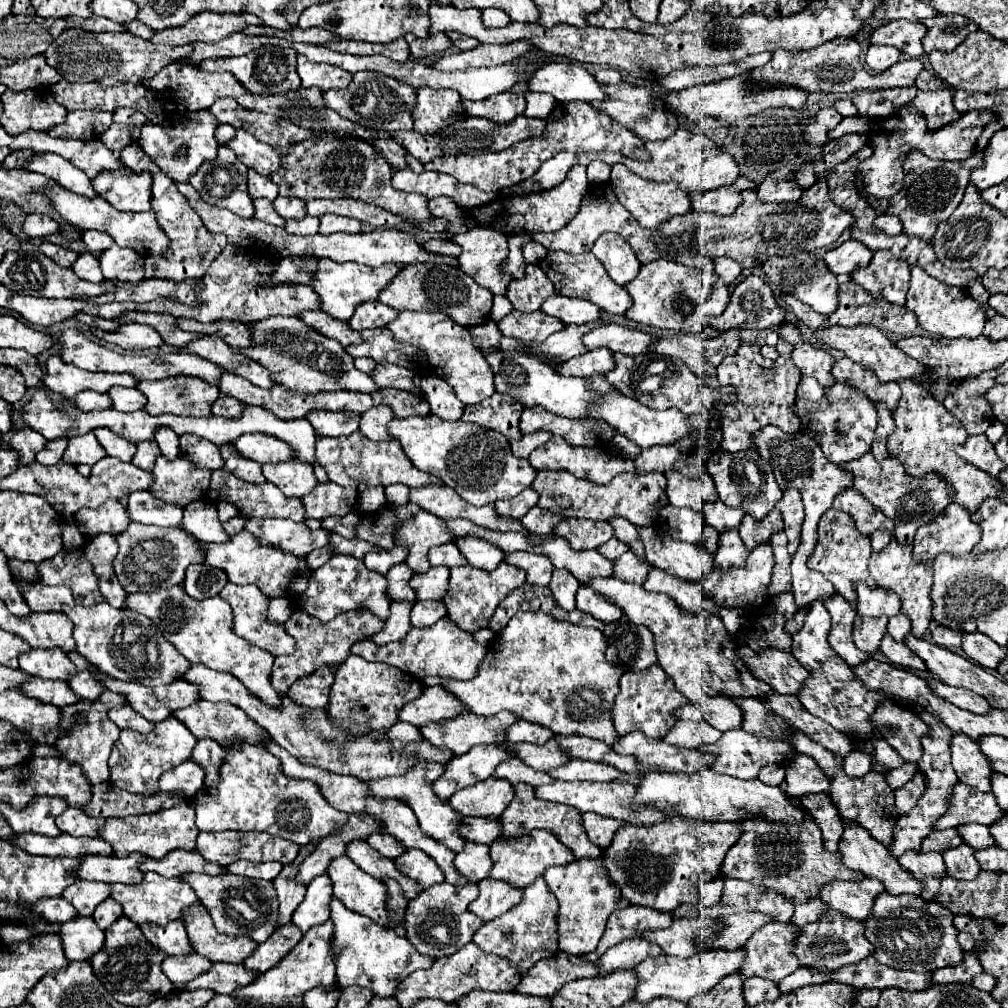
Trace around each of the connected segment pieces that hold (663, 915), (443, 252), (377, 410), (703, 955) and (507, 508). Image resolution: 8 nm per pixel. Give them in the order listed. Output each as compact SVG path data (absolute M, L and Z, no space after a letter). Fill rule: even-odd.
M628 906L622 910L614 910L608 918L606 934L600 940L600 946L592 954L582 954L584 960L594 962L598 960L606 948L626 940L634 938L642 930L658 930L658 928L668 928L672 924L672 914L668 912L658 912L652 908L642 908L642 906Z
M430 238L426 244L424 244L426 252L432 252L432 254L440 254L440 256L454 256L458 258L458 244L454 244L452 240L446 240L446 238Z
M374 406L360 414L360 430L370 440L390 440L386 432L386 424L394 418L392 410L388 406Z
M712 950L712 952L698 952L690 958L680 958L680 956L650 956L646 960L642 960L634 972L638 976L638 986L636 986L636 994L634 1000L640 1004L648 1004L654 998L674 998L674 1000L682 1000L688 1002L692 996L698 996L702 992L708 992L710 988L714 988L724 976L738 972L740 964L744 960L744 952L742 950L734 950L734 952L726 952L726 950Z
M526 488L512 500L496 500L494 504L496 504L498 516L520 520L532 506L536 506L536 502L538 502L538 494L532 488Z

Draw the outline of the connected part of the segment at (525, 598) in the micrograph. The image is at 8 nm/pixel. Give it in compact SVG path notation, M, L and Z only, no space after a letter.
M522 584L520 588L516 588L510 596L506 596L502 600L502 604L498 604L494 616L488 622L488 628L492 632L500 632L506 622L520 610L530 610L530 612L546 612L550 614L554 620L564 620L570 624L584 624L584 626L594 626L598 630L602 630L606 636L610 636L610 632L614 632L616 624L602 624L600 620L594 620L590 614L584 614L580 610L572 610L566 612L562 608L558 608L550 588L542 588L542 586L532 586L532 584Z

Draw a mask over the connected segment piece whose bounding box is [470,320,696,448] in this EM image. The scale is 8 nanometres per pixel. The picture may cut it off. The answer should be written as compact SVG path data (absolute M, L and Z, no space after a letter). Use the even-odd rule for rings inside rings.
M488 320L486 324L480 324L476 328L470 328L474 346L484 354L488 364L494 370L494 384L496 392L500 394L510 394L514 400L522 402L524 408L534 408L542 406L548 412L554 412L564 418L594 418L594 420L604 420L608 422L616 432L638 444L640 448L650 448L656 444L676 444L678 440L690 436L696 432L696 428L690 424L688 416L678 412L676 408L672 410L652 410L648 406L642 406L640 402L622 396L618 390L614 392L594 392L592 380L590 378L576 378L576 376L560 376L554 372L552 366L526 356L522 352L502 352L498 350L498 342L502 338L502 332L498 330L494 320ZM518 372L526 374L524 384L514 384L514 376Z

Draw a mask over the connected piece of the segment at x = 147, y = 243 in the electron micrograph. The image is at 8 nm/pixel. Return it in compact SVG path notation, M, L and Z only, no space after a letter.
M54 188L50 192L50 200L54 204L54 208L62 214L62 218L70 224L78 224L84 230L100 230L106 232L114 238L114 242L118 246L128 246L134 248L138 254L144 256L156 256L156 254L164 254L170 246L170 242L166 240L166 234L162 232L156 216L152 210L148 212L118 212L116 208L112 208L106 200L102 200L100 196L96 198L84 198L84 196L76 196L64 188Z

